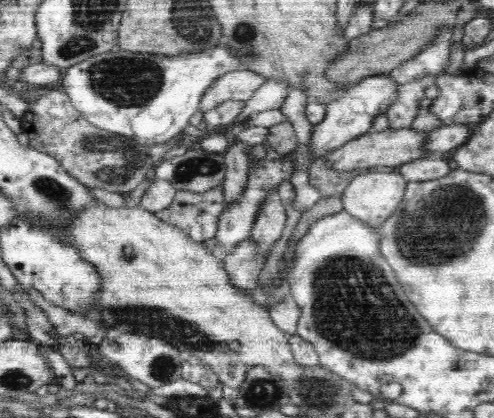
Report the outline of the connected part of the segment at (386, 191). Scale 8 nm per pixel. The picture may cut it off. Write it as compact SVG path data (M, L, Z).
M371 169L364 173L360 172L351 179L341 196L343 210L371 227L378 228L386 222L386 219L395 212L402 202L408 182L409 180L406 180L403 174L395 170L380 172Z

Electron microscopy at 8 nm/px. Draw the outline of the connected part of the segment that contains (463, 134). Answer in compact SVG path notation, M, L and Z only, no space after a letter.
M467 124L442 125L440 128L427 133L423 148L427 154L449 154L457 147L462 146L470 138L470 128Z

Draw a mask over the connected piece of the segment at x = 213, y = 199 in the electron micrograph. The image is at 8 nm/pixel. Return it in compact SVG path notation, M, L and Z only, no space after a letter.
M217 186L201 193L179 190L174 200L155 215L186 232L196 242L210 240L216 236L218 218L224 210L222 189Z

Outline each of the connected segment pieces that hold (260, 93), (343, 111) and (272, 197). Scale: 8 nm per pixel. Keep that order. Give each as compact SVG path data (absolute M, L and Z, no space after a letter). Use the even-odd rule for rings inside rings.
M266 80L255 91L252 99L246 102L244 110L238 114L238 117L234 120L234 124L240 122L244 125L244 120L252 113L282 109L282 104L286 101L288 94L288 81Z
M384 72L363 78L352 88L346 89L343 92L344 96L329 100L325 106L324 120L312 126L310 149L312 149L314 158L322 158L331 150L339 149L353 138L366 134L372 128L374 118L386 114L386 110L397 100L398 86L399 84L387 72Z
M270 189L257 210L251 230L252 240L258 243L262 255L268 256L274 242L282 236L285 222L286 210L278 196L278 189Z

